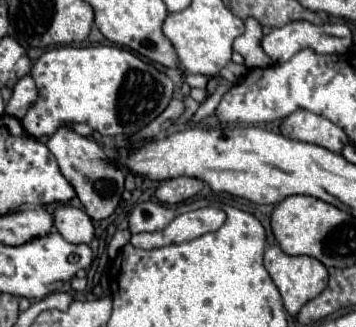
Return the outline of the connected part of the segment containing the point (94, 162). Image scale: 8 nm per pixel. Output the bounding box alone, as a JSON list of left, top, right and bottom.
[47,127,125,221]

